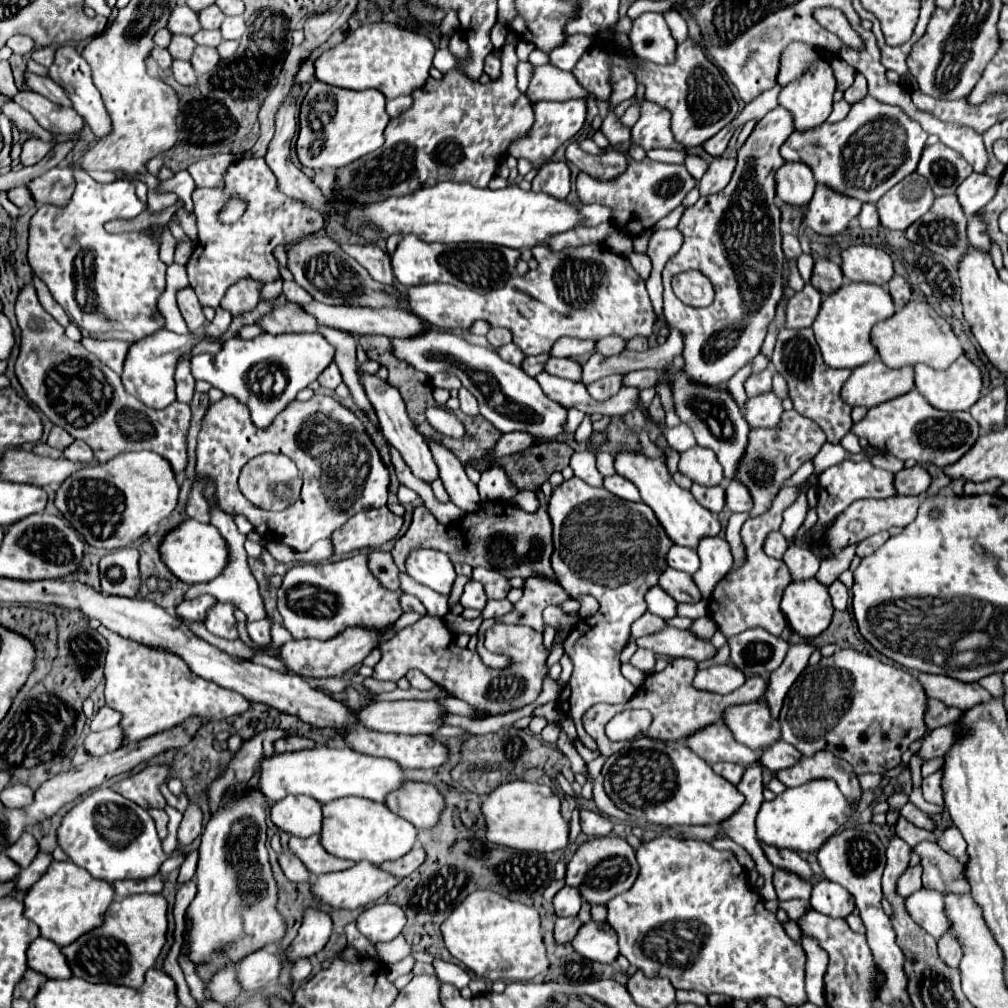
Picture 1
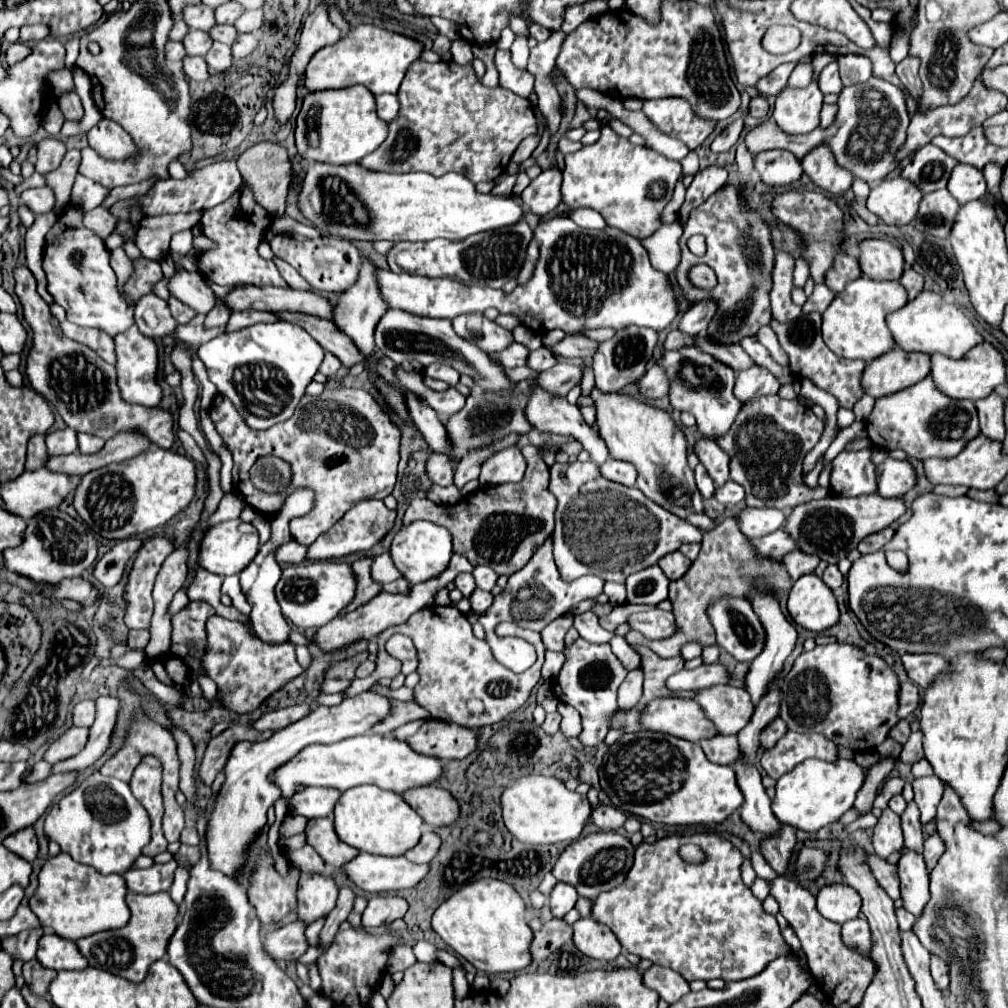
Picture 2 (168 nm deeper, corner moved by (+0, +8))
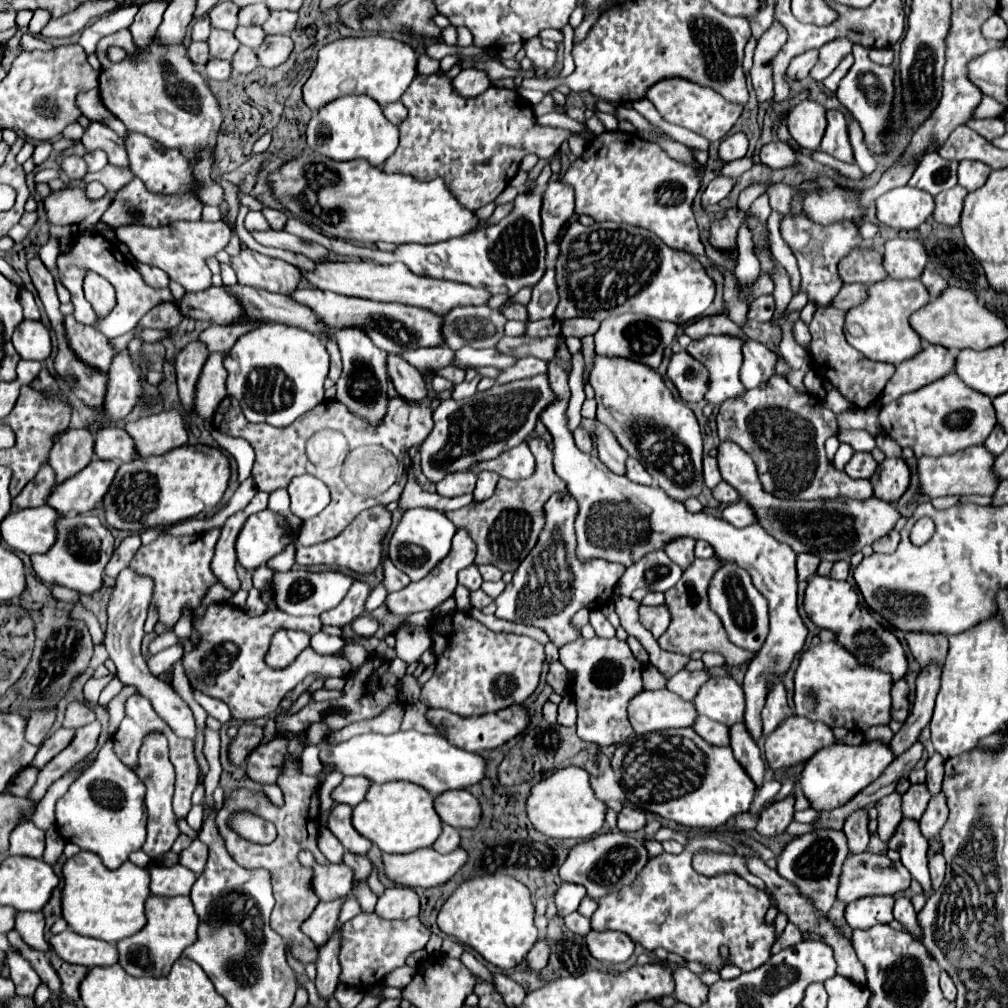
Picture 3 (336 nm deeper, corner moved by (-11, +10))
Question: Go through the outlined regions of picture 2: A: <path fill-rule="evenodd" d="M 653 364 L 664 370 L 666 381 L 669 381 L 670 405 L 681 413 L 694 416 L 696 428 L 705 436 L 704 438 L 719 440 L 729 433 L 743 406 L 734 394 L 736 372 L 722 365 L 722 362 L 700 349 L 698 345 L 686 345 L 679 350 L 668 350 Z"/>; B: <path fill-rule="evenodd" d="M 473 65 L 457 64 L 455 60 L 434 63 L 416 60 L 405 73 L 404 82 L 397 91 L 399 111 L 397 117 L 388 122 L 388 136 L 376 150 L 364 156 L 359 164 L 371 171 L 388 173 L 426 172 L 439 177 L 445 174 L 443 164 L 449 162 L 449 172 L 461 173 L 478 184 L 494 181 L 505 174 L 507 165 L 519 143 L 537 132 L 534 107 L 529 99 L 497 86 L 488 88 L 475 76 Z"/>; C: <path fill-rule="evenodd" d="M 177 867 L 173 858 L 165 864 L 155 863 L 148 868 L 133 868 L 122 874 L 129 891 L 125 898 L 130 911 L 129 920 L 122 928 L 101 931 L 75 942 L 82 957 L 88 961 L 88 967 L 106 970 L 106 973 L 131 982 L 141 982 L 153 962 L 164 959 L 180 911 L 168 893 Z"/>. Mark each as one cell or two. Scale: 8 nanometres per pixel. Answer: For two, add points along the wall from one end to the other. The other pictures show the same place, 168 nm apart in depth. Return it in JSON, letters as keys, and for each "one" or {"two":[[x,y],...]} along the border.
{"A":"one","B":"one","C":{"two":[[167,891],[155,893],[129,892]]}}

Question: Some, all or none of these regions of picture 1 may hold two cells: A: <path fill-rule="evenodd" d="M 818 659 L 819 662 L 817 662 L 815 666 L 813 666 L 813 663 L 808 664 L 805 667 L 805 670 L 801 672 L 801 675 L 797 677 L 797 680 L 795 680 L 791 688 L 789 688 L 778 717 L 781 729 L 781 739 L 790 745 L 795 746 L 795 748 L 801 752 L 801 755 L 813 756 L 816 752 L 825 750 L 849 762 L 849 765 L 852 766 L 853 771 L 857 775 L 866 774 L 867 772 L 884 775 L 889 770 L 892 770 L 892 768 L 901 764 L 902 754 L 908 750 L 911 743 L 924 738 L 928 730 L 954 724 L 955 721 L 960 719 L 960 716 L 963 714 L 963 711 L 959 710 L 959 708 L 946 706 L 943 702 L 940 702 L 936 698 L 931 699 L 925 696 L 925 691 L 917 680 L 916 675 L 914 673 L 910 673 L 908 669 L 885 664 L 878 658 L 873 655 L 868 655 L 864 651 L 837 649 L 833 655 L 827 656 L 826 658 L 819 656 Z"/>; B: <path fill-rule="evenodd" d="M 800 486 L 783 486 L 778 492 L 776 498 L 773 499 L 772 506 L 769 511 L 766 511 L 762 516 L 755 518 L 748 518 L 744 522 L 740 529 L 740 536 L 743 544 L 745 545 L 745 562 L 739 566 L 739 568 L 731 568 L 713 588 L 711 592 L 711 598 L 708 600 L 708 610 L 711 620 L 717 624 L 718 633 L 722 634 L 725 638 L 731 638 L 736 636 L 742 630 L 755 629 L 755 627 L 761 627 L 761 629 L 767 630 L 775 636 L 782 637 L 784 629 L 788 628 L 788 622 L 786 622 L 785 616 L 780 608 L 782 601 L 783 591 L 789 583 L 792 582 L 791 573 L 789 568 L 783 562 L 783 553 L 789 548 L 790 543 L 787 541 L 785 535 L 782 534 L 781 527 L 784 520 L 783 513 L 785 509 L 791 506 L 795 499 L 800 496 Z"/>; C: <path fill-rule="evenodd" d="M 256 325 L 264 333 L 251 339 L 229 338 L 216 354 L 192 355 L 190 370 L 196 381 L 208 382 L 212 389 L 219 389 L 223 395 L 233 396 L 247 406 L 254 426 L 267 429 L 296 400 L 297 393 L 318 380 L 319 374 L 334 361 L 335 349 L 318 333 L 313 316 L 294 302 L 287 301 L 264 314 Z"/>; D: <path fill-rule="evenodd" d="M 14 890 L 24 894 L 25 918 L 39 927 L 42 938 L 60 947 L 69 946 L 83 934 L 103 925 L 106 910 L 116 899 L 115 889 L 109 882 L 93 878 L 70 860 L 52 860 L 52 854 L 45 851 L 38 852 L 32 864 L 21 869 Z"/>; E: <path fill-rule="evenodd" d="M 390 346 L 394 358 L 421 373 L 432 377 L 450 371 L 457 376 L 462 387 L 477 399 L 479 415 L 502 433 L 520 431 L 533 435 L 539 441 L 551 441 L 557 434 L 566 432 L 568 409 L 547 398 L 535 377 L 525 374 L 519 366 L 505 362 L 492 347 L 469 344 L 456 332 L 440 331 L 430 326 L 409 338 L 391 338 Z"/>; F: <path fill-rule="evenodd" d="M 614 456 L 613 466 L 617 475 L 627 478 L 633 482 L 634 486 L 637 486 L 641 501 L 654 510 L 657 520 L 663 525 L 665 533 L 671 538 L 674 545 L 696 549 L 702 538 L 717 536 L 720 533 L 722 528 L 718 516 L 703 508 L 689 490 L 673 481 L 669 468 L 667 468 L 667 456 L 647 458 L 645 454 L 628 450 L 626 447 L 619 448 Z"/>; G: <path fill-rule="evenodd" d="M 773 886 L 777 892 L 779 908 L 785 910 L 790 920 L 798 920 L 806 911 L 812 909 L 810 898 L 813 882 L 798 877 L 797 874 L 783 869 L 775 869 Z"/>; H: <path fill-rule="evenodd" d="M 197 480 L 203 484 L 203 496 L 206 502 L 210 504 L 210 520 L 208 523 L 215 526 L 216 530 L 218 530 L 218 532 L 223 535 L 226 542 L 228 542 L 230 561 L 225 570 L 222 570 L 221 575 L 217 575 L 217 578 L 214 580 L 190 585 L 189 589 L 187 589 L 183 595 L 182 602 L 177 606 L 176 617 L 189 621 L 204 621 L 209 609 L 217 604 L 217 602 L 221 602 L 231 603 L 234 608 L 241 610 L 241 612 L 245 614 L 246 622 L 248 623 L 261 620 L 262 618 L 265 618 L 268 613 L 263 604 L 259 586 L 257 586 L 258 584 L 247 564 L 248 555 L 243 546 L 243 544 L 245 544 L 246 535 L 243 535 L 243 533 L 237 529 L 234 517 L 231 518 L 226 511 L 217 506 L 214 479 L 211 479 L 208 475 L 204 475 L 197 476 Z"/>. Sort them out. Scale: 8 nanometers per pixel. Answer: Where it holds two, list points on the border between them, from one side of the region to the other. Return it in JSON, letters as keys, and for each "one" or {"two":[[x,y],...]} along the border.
{"A":{"two":[[928,698],[923,716],[924,724],[928,729]]},"B":{"two":[[780,530],[773,530],[767,535],[762,544],[762,549],[768,555],[781,559]]},"C":{"two":[[264,333],[291,332],[317,333]]},"D":{"two":[[52,860],[41,877],[24,894]]},"E":"one","F":"one","G":{"two":[[779,901],[791,898],[801,898],[808,901]]},"H":{"two":[[183,600],[197,597],[202,593],[210,593],[218,601]]}}

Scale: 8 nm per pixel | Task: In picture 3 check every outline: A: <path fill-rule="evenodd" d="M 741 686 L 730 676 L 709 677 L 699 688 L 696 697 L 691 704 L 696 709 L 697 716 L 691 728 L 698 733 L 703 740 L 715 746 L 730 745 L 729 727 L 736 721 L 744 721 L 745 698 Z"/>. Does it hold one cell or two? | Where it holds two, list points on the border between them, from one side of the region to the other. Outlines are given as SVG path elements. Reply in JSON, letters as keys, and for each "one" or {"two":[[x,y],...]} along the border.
{"A":{"two":[[697,715],[701,714],[709,719],[714,719],[728,727]]}}

